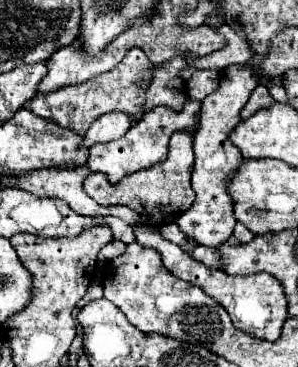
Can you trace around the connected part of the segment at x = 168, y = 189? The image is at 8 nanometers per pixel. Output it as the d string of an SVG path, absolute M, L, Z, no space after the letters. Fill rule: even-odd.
M197 127L187 131L177 131L177 135L171 135L169 141L169 155L161 163L141 169L133 175L127 175L121 179L119 185L111 185L105 175L91 173L85 177L85 193L93 197L101 205L127 205L135 209L141 215L143 225L161 227L169 223L173 217L181 215L185 209L189 209L195 201L195 191L191 189L191 171L193 171L193 135Z

